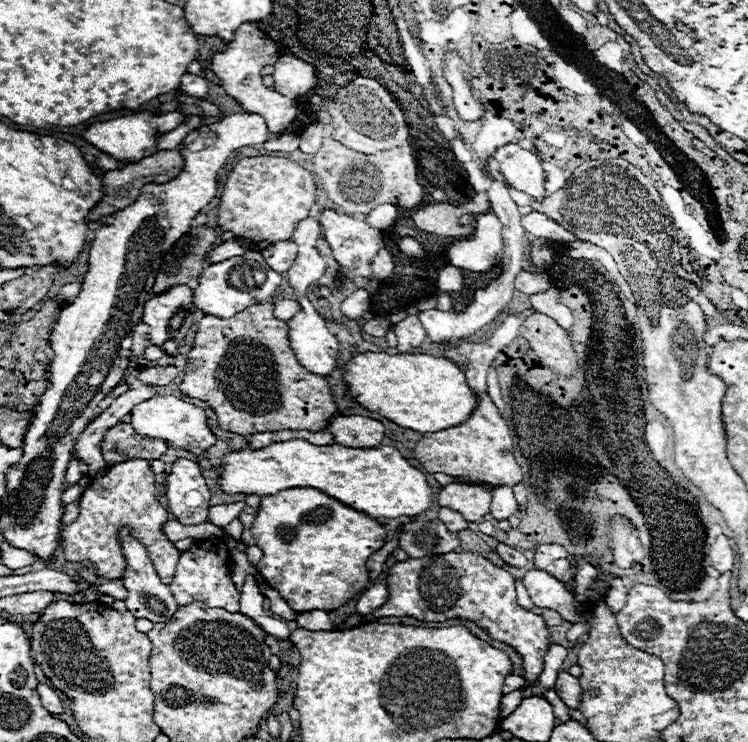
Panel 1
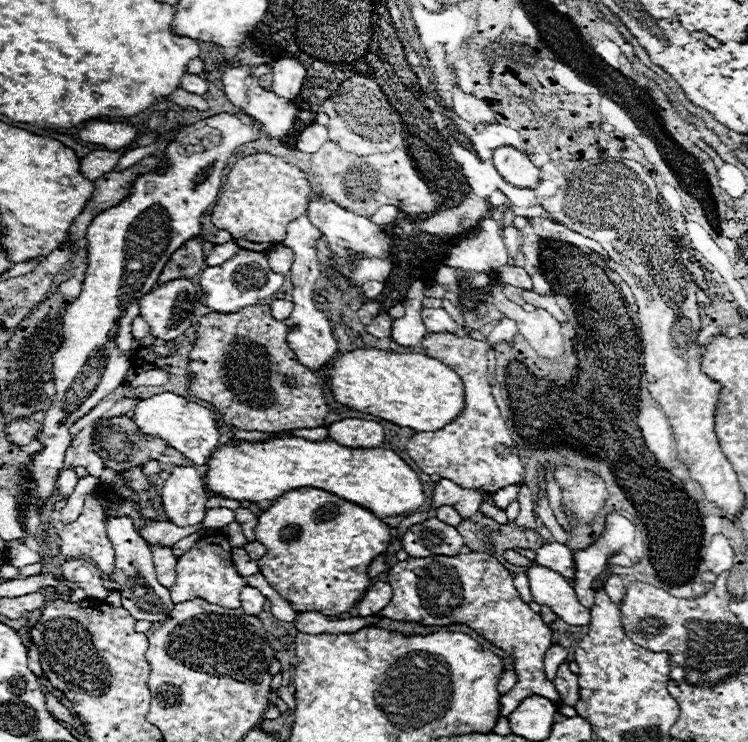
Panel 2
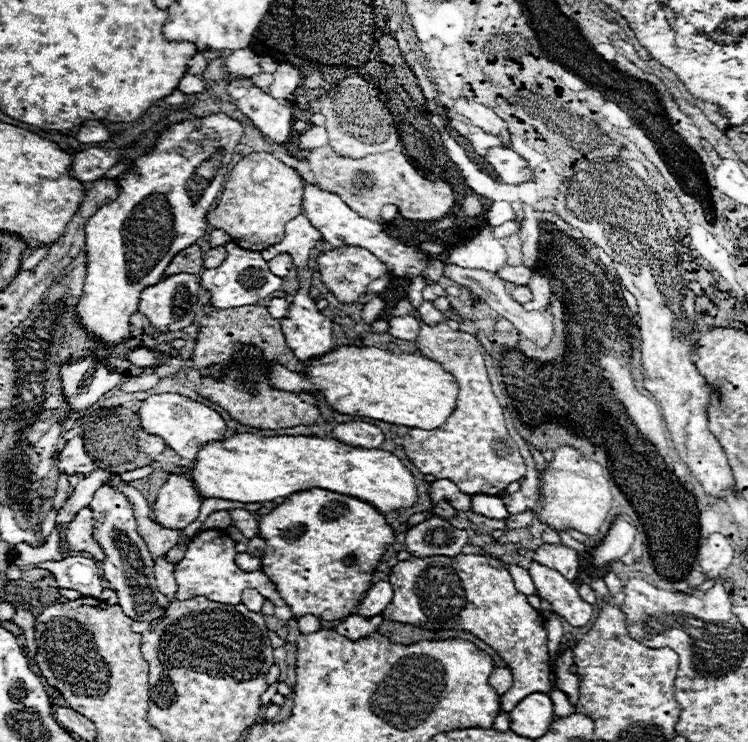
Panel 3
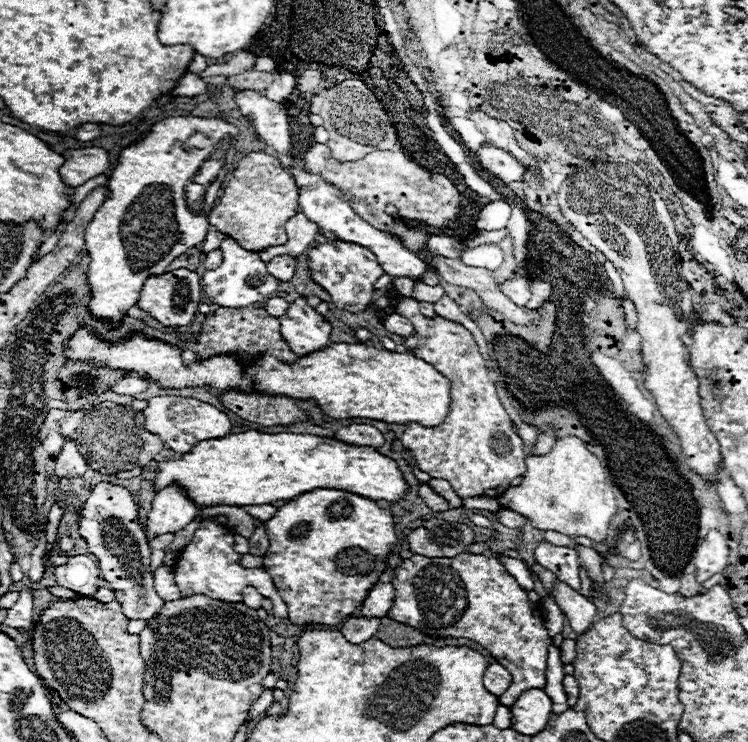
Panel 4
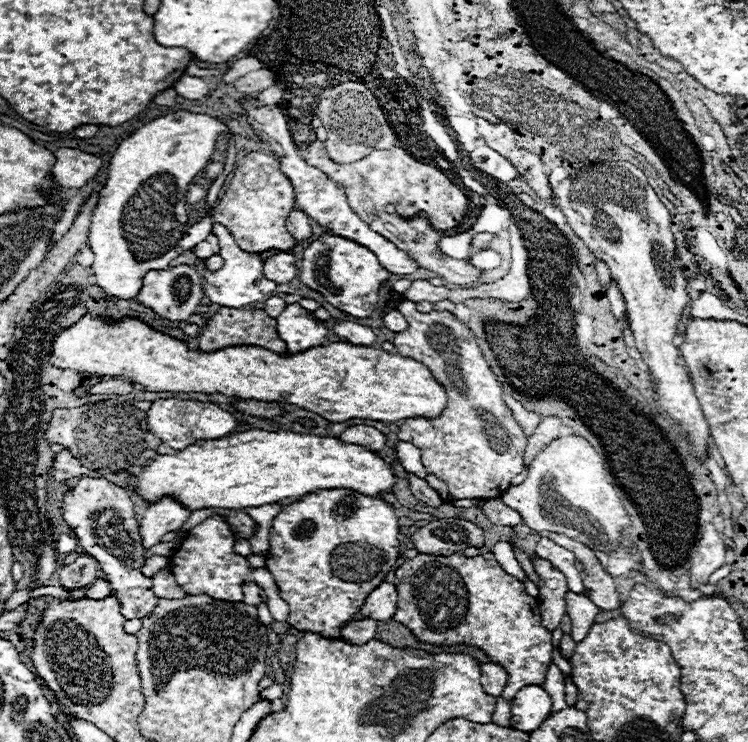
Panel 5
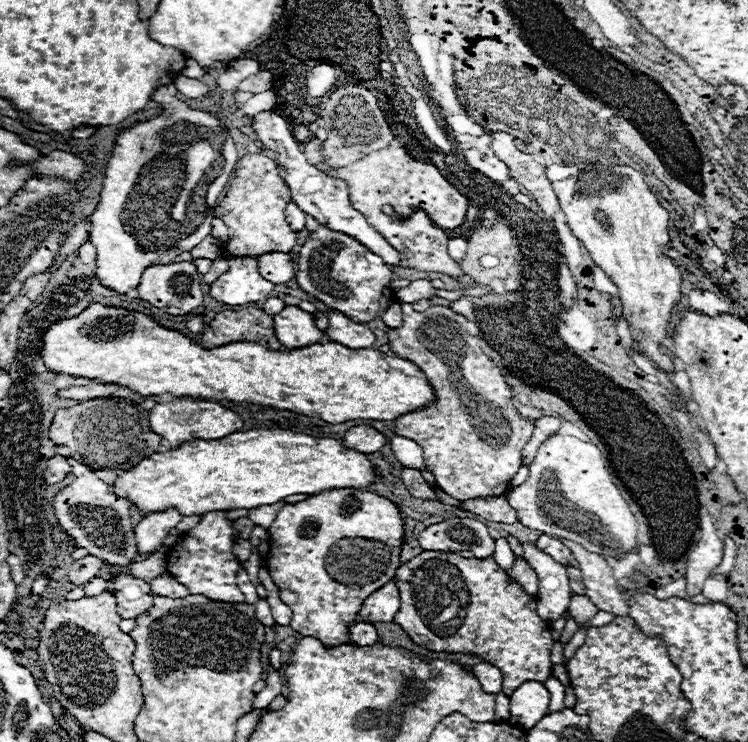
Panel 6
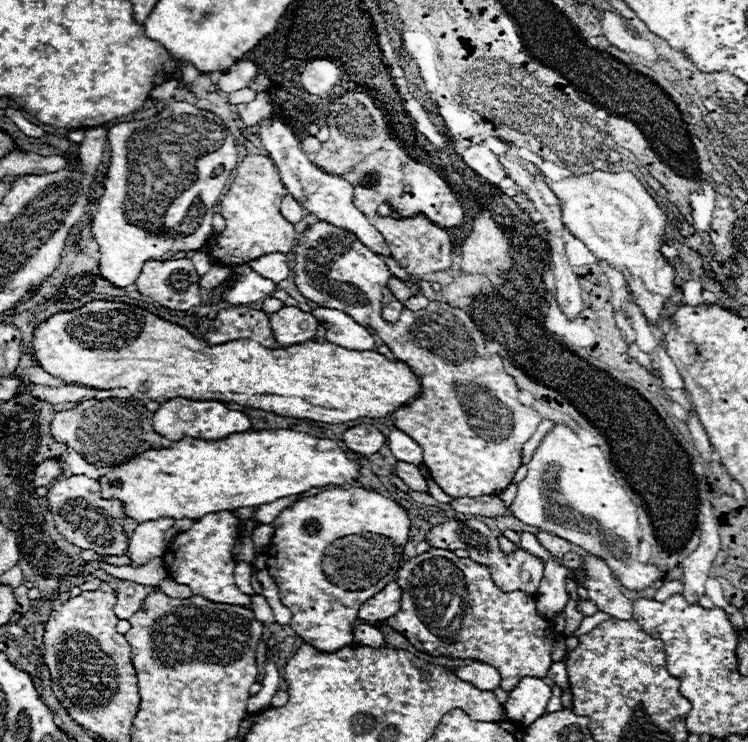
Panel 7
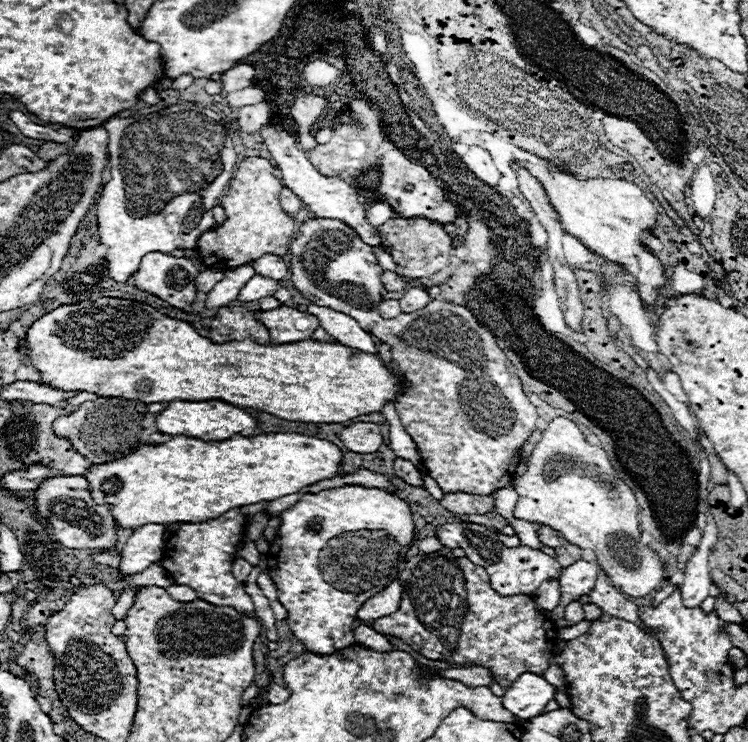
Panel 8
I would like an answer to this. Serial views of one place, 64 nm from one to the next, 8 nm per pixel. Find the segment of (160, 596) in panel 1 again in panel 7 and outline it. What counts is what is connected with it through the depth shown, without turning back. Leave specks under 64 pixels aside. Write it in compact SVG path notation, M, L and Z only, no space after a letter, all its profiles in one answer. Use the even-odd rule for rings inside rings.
M72 476L56 482L48 492L50 510L54 510L54 522L64 538L78 546L102 556L124 556L128 552L128 536L124 532L124 508L120 500L106 500L100 492L100 482L88 476ZM122 580L116 588L116 606L114 606L114 612L120 620L128 620L132 614L136 614L144 600L148 598L148 588L142 586L142 584L136 584L136 582L128 582L128 580Z

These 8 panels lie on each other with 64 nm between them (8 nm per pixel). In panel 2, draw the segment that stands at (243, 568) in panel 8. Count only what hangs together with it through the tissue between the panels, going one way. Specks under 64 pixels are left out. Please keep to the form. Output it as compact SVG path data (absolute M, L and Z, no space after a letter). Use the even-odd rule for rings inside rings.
M246 586L240 593L241 607L244 612L252 614L252 616L260 616L266 598L257 588Z

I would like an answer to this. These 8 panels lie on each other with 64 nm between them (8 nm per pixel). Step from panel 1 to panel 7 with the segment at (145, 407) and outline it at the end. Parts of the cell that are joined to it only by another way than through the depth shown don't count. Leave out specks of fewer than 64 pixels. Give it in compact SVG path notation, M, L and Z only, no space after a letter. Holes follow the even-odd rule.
M94 300L88 302L86 306L74 310L74 312L58 312L52 318L48 318L46 322L42 322L36 332L34 332L34 356L38 360L38 364L52 376L62 378L66 384L82 384L82 386L90 386L90 388L98 388L98 390L112 390L112 388L126 388L132 396L136 398L146 398L146 400L156 400L160 396L168 398L168 402L160 404L158 410L152 416L152 428L156 428L156 432L160 432L162 436L166 436L170 442L182 440L182 438L202 438L202 440L220 440L226 438L234 432L248 432L250 430L250 420L248 416L244 416L238 410L228 410L222 402L236 402L240 406L250 406L250 408L260 408L266 412L274 412L278 416L292 416L292 418L310 418L316 422L326 422L326 424L344 424L356 418L388 418L392 416L398 408L402 408L404 404L408 404L410 400L420 396L420 378L412 372L412 368L400 360L388 360L386 356L374 352L374 350L348 350L342 348L338 344L332 342L304 342L304 344L296 344L296 346L288 346L288 348L278 348L278 350L270 350L264 348L262 344L256 344L254 340L234 340L234 342L226 342L226 344L218 344L218 346L208 346L204 340L194 338L186 328L178 326L178 324L170 324L154 314L150 314L148 310L142 310L138 306L130 306L130 304L118 304L118 302L104 302L104 300Z

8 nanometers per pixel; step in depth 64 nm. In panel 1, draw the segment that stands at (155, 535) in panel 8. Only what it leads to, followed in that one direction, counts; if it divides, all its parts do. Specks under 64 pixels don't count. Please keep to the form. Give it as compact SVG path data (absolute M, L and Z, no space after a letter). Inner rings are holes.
M178 458L166 480L168 511L186 526L208 522L210 508L210 488L202 478L196 460Z

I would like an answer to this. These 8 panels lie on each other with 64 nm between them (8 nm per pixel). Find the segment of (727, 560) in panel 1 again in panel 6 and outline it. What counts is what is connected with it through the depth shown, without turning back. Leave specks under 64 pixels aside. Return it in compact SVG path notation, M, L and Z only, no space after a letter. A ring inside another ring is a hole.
M710 518L700 520L700 540L695 549L688 553L686 562L686 592L690 596L700 594L704 580L710 578L712 570L722 562L724 544Z

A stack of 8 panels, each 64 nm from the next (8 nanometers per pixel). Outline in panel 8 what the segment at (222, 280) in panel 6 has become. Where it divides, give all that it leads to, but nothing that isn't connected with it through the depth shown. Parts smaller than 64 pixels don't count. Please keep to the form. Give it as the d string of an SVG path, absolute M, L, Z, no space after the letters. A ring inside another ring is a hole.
M254 274L238 292L238 298L240 302L254 302L254 300L260 300L260 298L266 298L266 296L274 296L278 288L278 282L272 280L272 278L264 278L260 274Z

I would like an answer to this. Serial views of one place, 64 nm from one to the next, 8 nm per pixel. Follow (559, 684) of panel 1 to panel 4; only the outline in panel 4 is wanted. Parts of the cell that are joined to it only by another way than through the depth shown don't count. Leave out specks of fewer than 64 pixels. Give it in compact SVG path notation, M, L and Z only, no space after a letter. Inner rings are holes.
M566 638L560 646L560 660L562 664L570 664L574 660L574 648L576 648L576 640L570 640ZM564 676L562 684L564 684L564 692L568 696L570 706L574 706L576 700L578 700L578 682L576 682L576 678L574 676Z

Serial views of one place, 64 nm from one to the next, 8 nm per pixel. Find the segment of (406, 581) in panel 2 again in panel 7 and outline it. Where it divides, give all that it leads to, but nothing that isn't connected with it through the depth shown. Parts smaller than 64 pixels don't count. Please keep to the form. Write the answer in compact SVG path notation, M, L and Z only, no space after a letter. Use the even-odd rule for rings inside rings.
M432 548L420 556L406 560L396 574L396 582L400 584L400 590L402 590L400 612L380 624L388 624L400 634L404 634L408 642L418 650L430 656L472 658L472 660L492 664L500 672L502 676L500 688L506 692L510 692L524 676L546 678L552 664L550 652L556 638L550 624L538 614L532 594L502 592L494 584L490 576L490 568L486 564L476 564L470 558L458 558L450 550Z

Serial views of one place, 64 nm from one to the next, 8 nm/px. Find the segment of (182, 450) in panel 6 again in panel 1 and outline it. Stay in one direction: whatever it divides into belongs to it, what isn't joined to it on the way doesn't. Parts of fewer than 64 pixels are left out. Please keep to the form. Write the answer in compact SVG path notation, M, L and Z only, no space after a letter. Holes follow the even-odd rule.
M306 440L272 442L262 450L240 450L224 456L218 480L228 494L272 496L288 488L316 488L370 518L418 516L432 508L434 492L426 474L414 468L392 446L346 448L340 444L316 446Z

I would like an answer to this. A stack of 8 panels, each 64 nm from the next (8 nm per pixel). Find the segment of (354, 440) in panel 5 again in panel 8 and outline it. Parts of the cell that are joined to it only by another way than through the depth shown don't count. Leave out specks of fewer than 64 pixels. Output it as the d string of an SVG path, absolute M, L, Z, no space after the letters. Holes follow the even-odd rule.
M358 422L358 424L344 428L340 440L344 442L344 446L348 450L358 452L358 454L378 452L378 448L384 442L384 438L380 434L380 426L372 424L372 422Z

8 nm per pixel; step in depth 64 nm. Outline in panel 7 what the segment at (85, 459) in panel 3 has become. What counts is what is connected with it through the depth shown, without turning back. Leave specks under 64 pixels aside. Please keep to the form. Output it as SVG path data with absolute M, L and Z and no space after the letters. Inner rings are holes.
M50 458L50 460L42 462L42 464L36 468L32 484L34 484L34 486L50 486L52 482L56 482L56 480L62 476L62 472L64 472L62 464L60 464L56 458Z

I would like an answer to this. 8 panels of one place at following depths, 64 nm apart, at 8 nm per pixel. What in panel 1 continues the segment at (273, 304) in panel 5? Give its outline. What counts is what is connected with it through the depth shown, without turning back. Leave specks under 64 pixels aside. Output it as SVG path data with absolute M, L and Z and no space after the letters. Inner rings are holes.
M278 300L278 302L276 302L274 316L286 322L286 320L290 320L290 318L292 318L300 309L300 304L296 300Z

